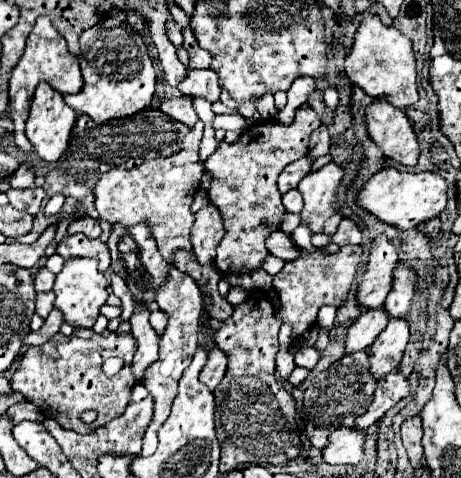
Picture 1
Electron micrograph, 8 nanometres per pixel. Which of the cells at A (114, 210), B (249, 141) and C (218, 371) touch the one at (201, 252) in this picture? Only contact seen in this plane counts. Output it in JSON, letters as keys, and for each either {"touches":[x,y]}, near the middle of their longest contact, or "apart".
{"A":{"touches":[189,234]},"B":{"touches":[223,227]},"C":"apart"}

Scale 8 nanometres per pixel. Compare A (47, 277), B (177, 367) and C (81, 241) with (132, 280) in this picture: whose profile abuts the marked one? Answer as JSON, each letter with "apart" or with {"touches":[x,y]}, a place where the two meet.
{"A":"apart","B":{"touches":[161,284]},"C":{"touches":[109,253]}}

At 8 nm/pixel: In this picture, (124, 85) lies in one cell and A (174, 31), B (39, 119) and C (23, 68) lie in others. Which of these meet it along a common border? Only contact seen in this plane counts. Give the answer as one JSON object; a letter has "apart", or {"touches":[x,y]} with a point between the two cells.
{"A":"apart","B":{"touches":[69,106]},"C":{"touches":[82,78]}}

